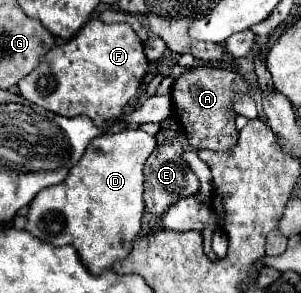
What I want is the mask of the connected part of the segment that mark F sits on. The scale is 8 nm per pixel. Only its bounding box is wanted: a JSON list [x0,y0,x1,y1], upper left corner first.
[18,19,150,127]

